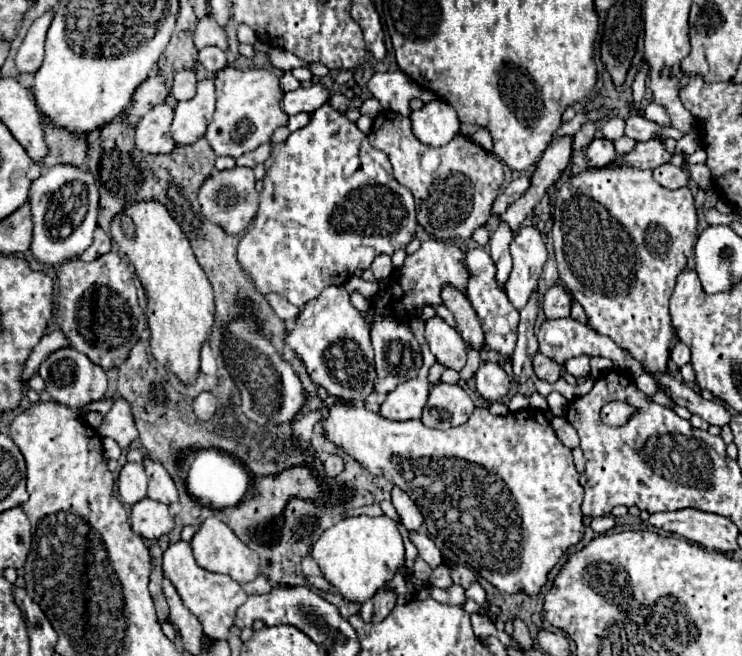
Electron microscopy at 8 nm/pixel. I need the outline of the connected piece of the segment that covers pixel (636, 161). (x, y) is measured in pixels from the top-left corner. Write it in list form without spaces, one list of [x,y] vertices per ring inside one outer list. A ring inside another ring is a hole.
[[[648,140],[648,142],[638,142],[638,146],[632,152],[620,154],[614,162],[610,162],[606,168],[614,168],[616,164],[632,164],[634,168],[648,168],[654,170],[656,166],[668,162],[670,154],[664,148],[664,142],[658,140]]]

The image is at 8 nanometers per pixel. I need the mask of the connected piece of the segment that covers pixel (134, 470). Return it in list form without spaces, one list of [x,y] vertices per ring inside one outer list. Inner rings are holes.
[[[126,462],[122,466],[120,476],[118,476],[118,492],[124,502],[132,506],[138,500],[142,500],[146,496],[146,484],[148,484],[148,478],[142,464]]]

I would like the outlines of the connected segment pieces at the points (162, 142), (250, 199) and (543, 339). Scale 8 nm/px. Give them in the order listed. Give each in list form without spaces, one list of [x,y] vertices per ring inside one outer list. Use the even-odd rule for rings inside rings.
[[[168,104],[154,106],[136,126],[136,148],[144,154],[168,154],[176,146],[170,136],[174,110]]]
[[[230,168],[230,170],[220,170],[218,174],[214,172],[212,176],[208,176],[208,180],[204,180],[204,184],[200,186],[200,192],[198,192],[198,200],[200,200],[200,206],[202,206],[202,212],[208,220],[212,220],[214,224],[218,224],[220,228],[224,228],[224,232],[228,232],[230,236],[236,236],[240,234],[242,230],[246,230],[246,226],[250,224],[250,220],[254,218],[256,214],[256,208],[258,208],[258,192],[254,188],[254,174],[252,174],[252,168]],[[228,190],[232,194],[232,200],[230,202],[218,202],[220,194]]]
[[[556,318],[556,320],[546,320],[540,330],[538,330],[538,342],[540,342],[540,352],[548,358],[552,358],[554,362],[558,362],[560,366],[564,366],[564,362],[572,356],[606,356],[614,362],[614,368],[625,374],[636,378],[640,374],[644,374],[644,368],[638,360],[634,360],[628,352],[624,352],[620,346],[616,346],[608,336],[602,336],[598,332],[592,332],[592,328],[588,328],[586,324],[580,324],[572,318]]]

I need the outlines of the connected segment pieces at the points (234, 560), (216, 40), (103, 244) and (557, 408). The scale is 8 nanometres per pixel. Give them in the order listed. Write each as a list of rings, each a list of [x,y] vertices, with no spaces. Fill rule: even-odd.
[[[206,518],[202,522],[202,526],[198,528],[198,532],[194,534],[192,542],[192,552],[196,562],[200,564],[200,568],[210,570],[210,572],[220,572],[220,574],[228,574],[230,578],[234,578],[236,582],[244,584],[254,580],[260,570],[258,570],[258,554],[254,550],[250,550],[222,520],[218,518]]]
[[[204,18],[198,22],[196,32],[194,32],[194,42],[196,48],[206,48],[206,46],[218,46],[224,52],[228,50],[228,36],[222,26],[218,26],[216,20]]]
[[[98,226],[96,232],[94,232],[94,242],[90,244],[90,248],[88,248],[80,258],[86,260],[86,262],[90,262],[90,260],[94,260],[94,258],[106,254],[108,250],[110,250],[110,236]]]
[[[550,394],[548,396],[548,404],[550,404],[550,412],[554,416],[562,416],[564,408],[566,408],[566,400],[560,394]]]

